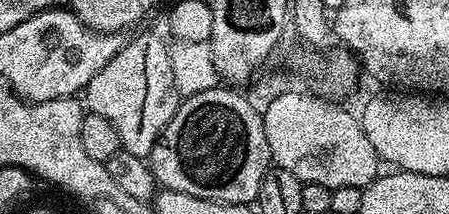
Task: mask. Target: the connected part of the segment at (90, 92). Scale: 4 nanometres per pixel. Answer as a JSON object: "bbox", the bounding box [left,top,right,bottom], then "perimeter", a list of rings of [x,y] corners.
{"bbox":[82,34,182,159],"perimeter":[[[156,34],[129,37],[118,52],[118,56],[114,56],[114,60],[110,60],[110,64],[106,64],[106,68],[102,68],[102,72],[98,72],[98,76],[94,76],[94,80],[90,80],[90,84],[82,91],[82,102],[87,113],[110,120],[110,124],[118,128],[122,149],[142,159],[147,159],[151,155],[154,144],[162,136],[166,124],[170,124],[181,101],[182,95],[174,84],[174,68],[170,68],[169,43],[167,41],[164,43]]]}

